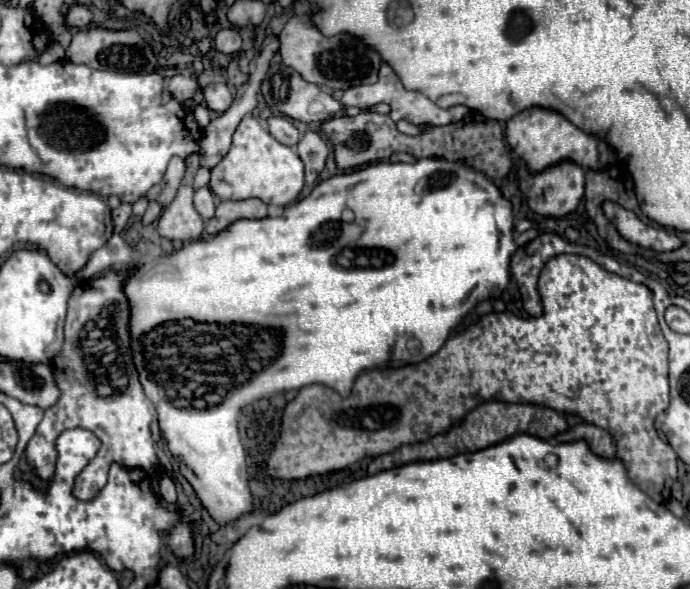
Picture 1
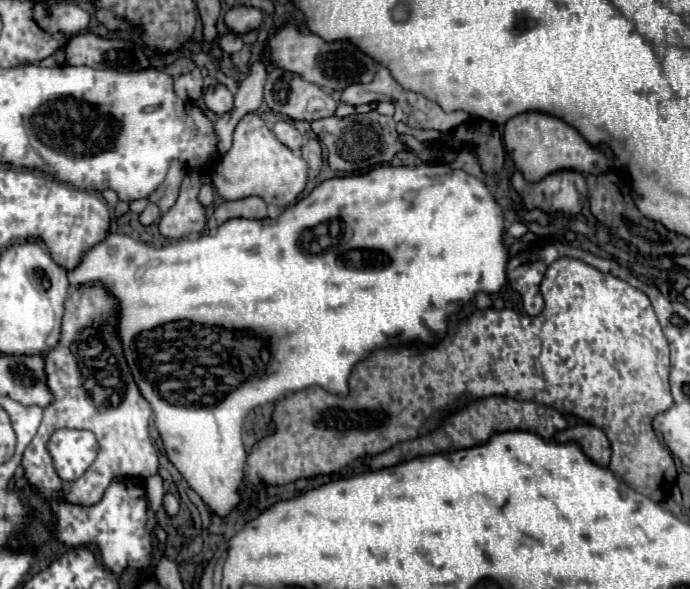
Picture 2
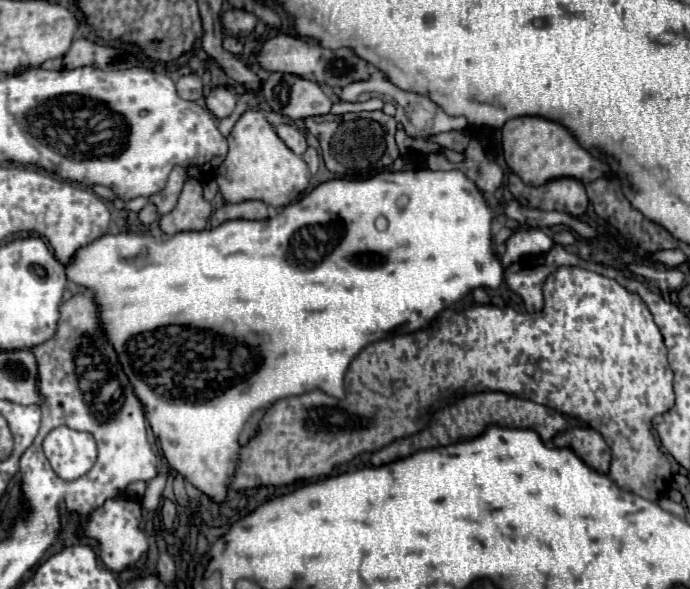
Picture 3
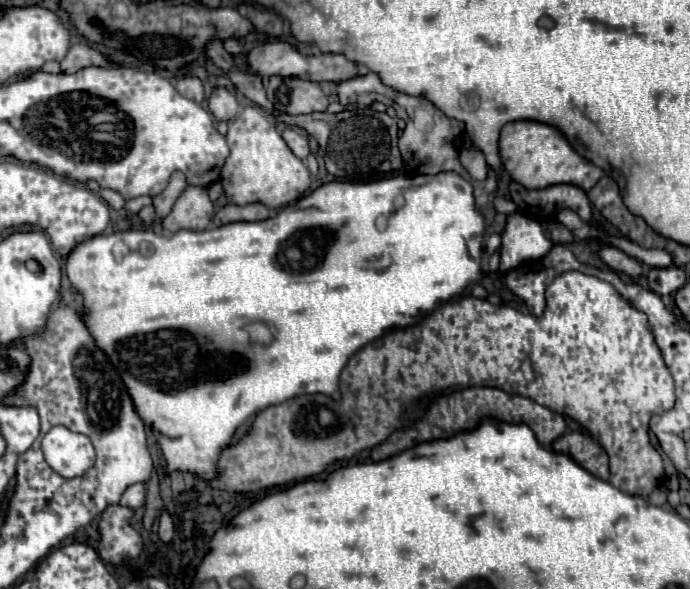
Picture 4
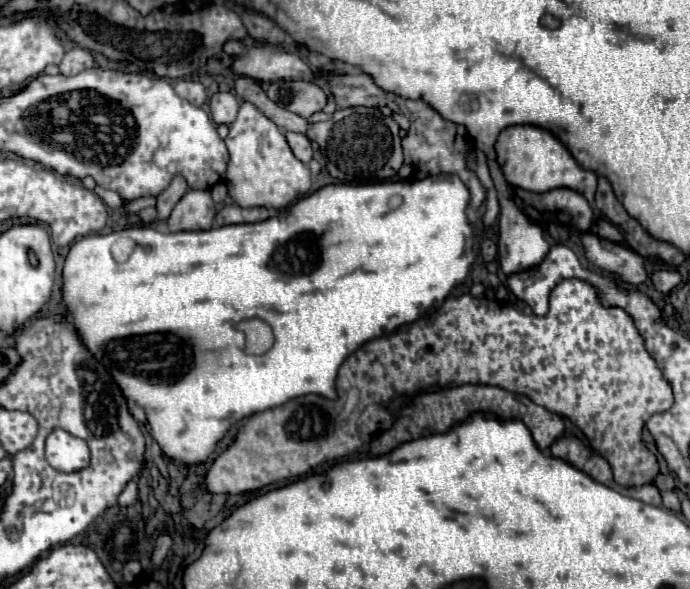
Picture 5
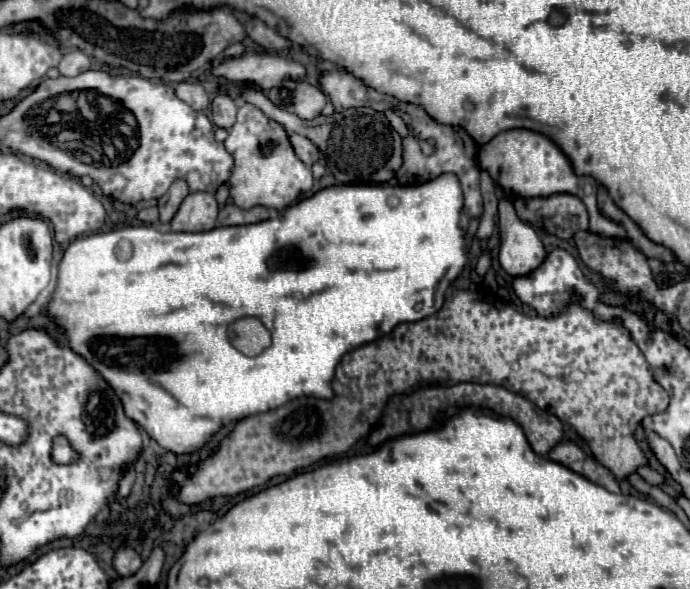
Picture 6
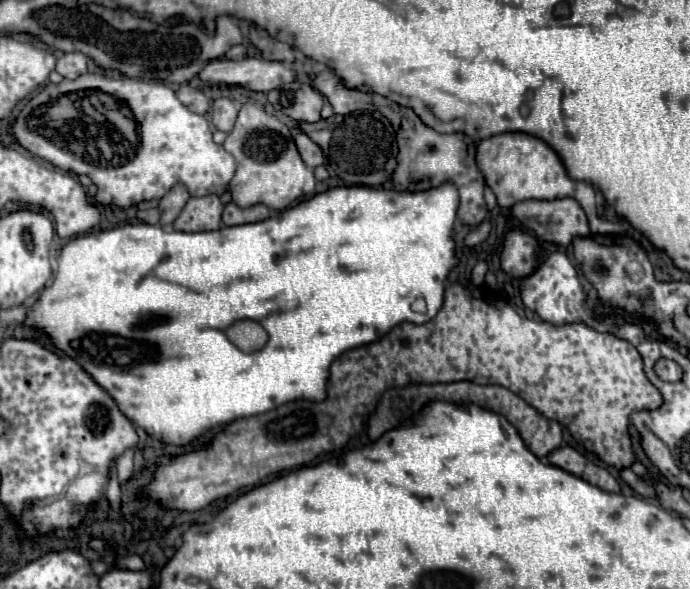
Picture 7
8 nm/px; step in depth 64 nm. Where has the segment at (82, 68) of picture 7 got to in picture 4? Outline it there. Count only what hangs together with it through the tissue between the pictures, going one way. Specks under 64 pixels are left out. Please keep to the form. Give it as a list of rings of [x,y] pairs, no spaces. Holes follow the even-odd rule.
[[[74,44],[68,50],[68,54],[64,56],[64,60],[60,62],[60,66],[62,66],[64,74],[74,74],[88,66],[112,66],[112,64],[106,62],[104,56],[96,50],[92,50],[88,44]]]

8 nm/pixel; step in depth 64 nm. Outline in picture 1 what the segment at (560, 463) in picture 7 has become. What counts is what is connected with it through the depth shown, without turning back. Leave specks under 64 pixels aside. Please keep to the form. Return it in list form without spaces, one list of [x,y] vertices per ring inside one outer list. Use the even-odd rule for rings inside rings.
[[[578,424],[578,426],[574,426],[574,428],[570,428],[570,430],[562,432],[562,434],[558,434],[554,440],[556,442],[584,440],[596,456],[606,458],[606,460],[612,458],[614,452],[616,452],[614,438],[606,430],[602,430],[602,428],[594,426],[594,424]]]

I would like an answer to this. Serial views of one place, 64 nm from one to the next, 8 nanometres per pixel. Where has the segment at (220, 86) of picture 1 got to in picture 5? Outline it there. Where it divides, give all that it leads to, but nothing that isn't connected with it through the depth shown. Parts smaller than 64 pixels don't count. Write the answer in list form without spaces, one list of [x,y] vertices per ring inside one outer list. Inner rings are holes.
[[[218,92],[210,98],[210,112],[216,124],[230,126],[238,114],[238,100],[228,92]]]

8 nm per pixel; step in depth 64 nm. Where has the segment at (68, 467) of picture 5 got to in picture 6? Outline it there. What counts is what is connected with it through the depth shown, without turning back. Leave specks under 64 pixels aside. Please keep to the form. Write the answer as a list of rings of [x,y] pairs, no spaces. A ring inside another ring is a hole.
[[[58,436],[54,440],[54,448],[52,448],[52,458],[58,462],[58,464],[68,464],[76,458],[76,452],[72,450],[72,446],[68,444],[68,440],[64,440],[62,436]]]

